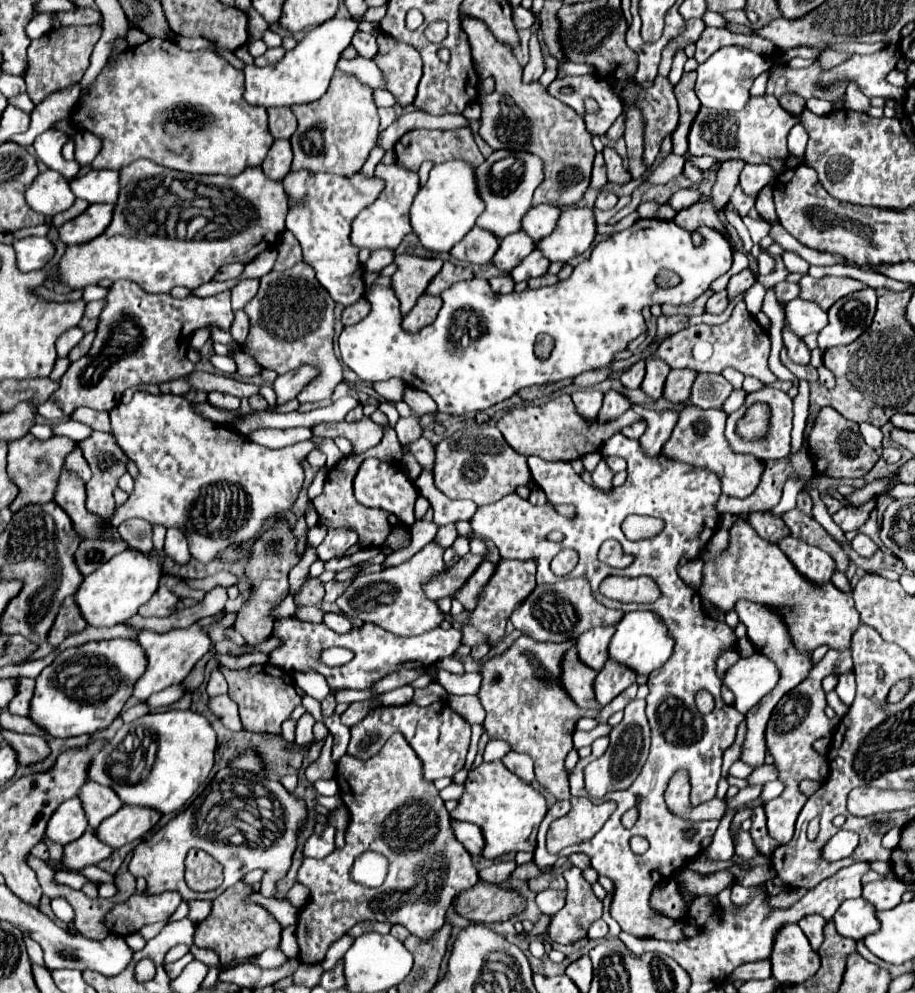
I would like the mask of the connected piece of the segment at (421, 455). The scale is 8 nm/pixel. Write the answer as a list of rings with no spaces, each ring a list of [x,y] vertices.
[[[420,437],[420,439],[412,441],[408,447],[402,447],[402,451],[404,453],[412,453],[422,467],[432,469],[432,465],[434,465],[434,451],[430,451],[430,447],[432,447],[432,443],[428,439]]]

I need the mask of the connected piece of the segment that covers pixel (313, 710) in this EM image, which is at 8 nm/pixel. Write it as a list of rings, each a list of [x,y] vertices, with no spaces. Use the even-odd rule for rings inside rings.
[[[304,695],[301,704],[312,714],[315,720],[324,720],[320,711],[320,702],[308,695]]]

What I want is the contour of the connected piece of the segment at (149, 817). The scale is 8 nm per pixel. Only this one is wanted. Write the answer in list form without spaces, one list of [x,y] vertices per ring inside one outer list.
[[[124,805],[118,813],[100,823],[96,835],[112,849],[118,849],[150,831],[160,821],[160,817],[162,813],[156,813],[156,809]]]

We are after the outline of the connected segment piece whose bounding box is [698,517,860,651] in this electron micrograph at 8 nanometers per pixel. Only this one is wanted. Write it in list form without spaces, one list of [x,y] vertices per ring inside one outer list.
[[[740,517],[730,529],[730,549],[726,549],[722,557],[714,557],[714,561],[704,563],[702,585],[698,593],[724,611],[730,611],[740,599],[772,607],[776,605],[786,617],[794,645],[808,651],[822,643],[828,643],[832,649],[848,649],[852,635],[860,625],[860,615],[850,593],[838,591],[832,583],[812,585],[794,569],[780,547],[758,537],[744,517]]]

